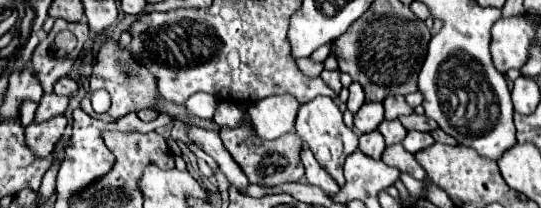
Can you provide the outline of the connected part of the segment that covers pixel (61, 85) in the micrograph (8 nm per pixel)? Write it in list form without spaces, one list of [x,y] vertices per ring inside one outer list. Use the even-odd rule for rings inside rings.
[[[60,77],[54,85],[54,93],[56,95],[66,95],[66,97],[72,97],[74,91],[78,91],[78,83],[72,79],[72,77]]]

